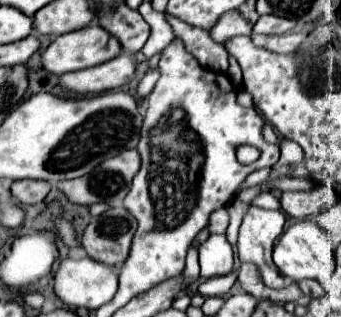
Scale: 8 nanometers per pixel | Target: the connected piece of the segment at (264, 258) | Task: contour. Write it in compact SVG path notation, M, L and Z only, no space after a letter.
M250 205L244 213L238 237L238 257L242 261L256 263L262 279L272 289L282 289L294 281L282 277L272 261L272 249L284 227L284 215L280 211L266 211Z

